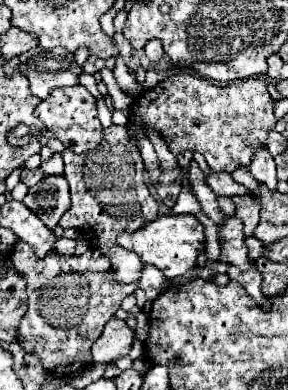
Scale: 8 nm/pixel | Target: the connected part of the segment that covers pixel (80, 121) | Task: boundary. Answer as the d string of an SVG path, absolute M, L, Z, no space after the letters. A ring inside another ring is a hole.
M63 87L59 91L53 91L53 95L49 95L45 101L39 103L39 107L35 109L35 115L39 119L43 119L43 123L47 125L49 131L55 133L55 137L59 141L63 141L65 147L69 147L75 155L93 151L101 139L103 139L103 129L101 123L97 119L97 103L95 97L83 87Z

